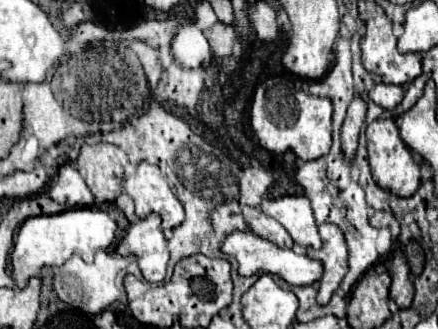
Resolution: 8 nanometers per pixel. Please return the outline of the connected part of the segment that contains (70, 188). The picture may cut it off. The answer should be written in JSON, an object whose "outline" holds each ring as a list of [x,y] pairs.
{"outline":[[[71,163],[59,167],[53,183],[49,185],[49,195],[51,195],[51,199],[65,205],[67,209],[93,205],[93,193],[85,185],[77,167]]]}

